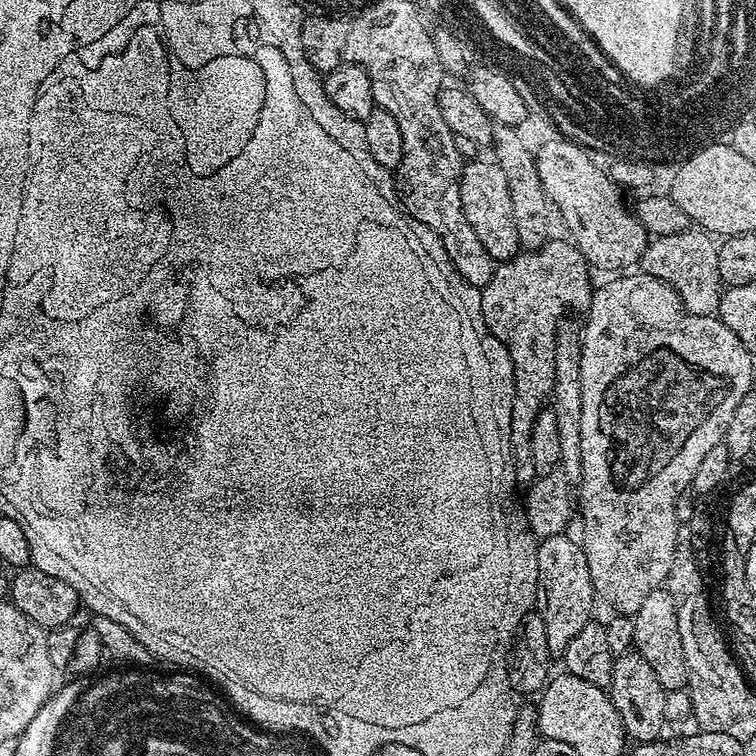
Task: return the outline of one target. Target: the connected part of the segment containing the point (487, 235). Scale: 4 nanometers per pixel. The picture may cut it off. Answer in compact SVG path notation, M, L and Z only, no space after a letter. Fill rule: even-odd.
M469 159L464 165L460 175L460 193L462 194L462 214L466 214L466 222L474 226L474 234L478 234L478 239L482 242L486 254L498 262L503 262L514 258L516 253L521 251L518 242L518 229L514 226L514 213L510 203L510 190L506 190L506 177L502 175L502 166L496 164L495 159L472 160Z

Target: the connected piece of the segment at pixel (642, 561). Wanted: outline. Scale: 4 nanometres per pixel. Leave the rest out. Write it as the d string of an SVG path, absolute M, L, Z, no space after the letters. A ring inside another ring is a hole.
M620 274L615 278L608 278L604 285L597 287L592 294L592 300L588 303L586 315L582 320L582 335L580 338L580 381L582 382L582 426L580 427L580 483L578 485L578 520L584 523L584 540L582 539L582 547L586 554L586 562L590 566L590 578L592 585L596 591L597 597L608 604L613 604L615 611L620 614L635 614L638 606L642 606L646 594L653 592L655 588L661 587L664 579L670 574L670 562L674 562L674 550L677 530L676 503L678 498L682 496L686 490L684 484L694 478L694 474L698 474L698 466L702 466L702 458L706 458L710 454L710 450L714 450L714 446L722 443L726 434L726 426L730 426L730 418L734 415L734 409L738 406L738 402L742 402L742 398L746 398L753 391L752 388L752 362L754 356L748 352L745 345L735 336L733 330L730 330L715 315L699 316L698 314L690 314L686 310L686 306L680 300L680 295L672 289L666 282L662 282L658 278L647 274L639 274L640 276L628 276L632 274Z

